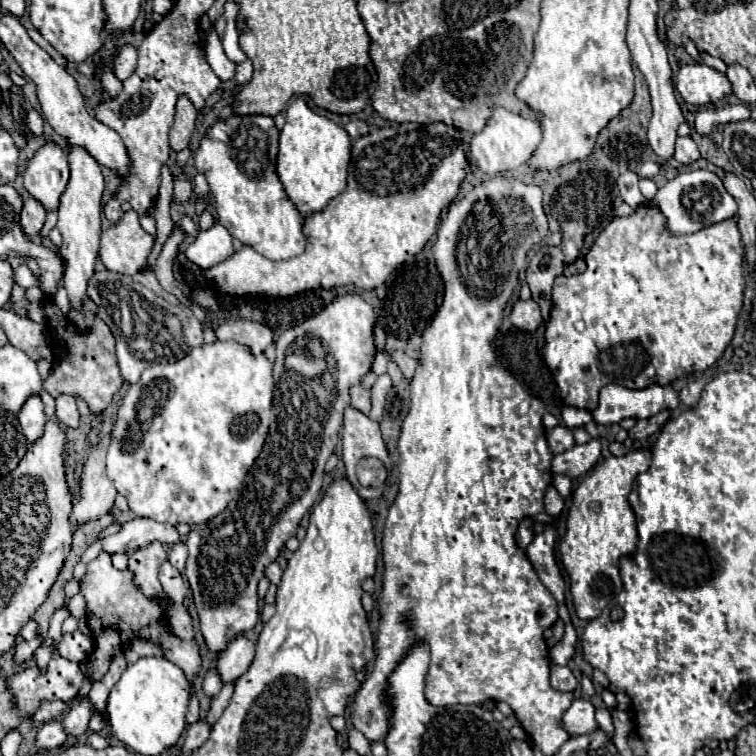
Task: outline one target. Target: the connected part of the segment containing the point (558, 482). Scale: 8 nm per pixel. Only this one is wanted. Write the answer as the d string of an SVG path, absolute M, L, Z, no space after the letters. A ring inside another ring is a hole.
M557 474L557 476L553 478L553 486L557 488L557 492L559 492L563 498L567 498L567 496L571 494L571 480L565 478L563 474Z

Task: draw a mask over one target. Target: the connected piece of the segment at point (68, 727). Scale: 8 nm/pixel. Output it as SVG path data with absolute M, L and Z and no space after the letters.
M87 698L73 700L71 710L61 718L61 724L63 724L65 734L83 736L87 732L87 724L89 724L89 718L91 716L93 716L93 706L89 704Z

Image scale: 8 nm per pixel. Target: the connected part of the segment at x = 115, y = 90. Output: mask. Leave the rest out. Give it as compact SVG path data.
M101 74L101 86L110 97L115 97L123 90L123 82L117 80L113 74Z

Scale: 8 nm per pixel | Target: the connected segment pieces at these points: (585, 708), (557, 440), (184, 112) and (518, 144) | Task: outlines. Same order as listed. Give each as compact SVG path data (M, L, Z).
M575 698L569 710L563 714L563 728L571 736L581 736L581 734L591 734L599 726L595 722L595 708L589 700Z
M559 424L559 426L551 428L551 430L547 430L547 442L549 442L549 448L551 448L553 454L561 454L561 452L565 452L565 450L575 446L573 430L563 426L563 424Z
M181 96L179 102L177 102L175 122L173 122L173 128L169 132L169 142L171 142L171 148L175 152L179 152L179 150L189 146L191 134L195 130L195 118L197 118L195 106L185 96Z
M495 108L483 132L473 134L471 138L471 156L477 160L479 168L485 174L499 174L507 170L515 170L525 164L535 148L541 142L541 124L531 118L523 118L521 114L513 114L505 108Z

